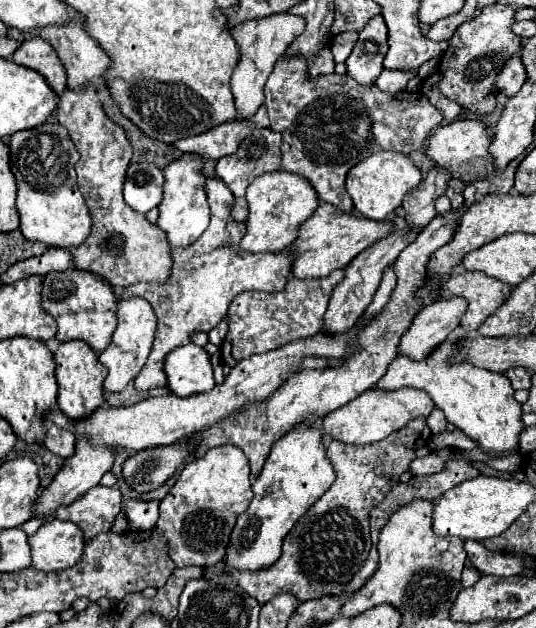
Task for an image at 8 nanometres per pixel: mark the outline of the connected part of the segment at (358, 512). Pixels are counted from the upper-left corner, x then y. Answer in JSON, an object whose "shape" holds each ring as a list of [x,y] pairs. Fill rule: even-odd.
{"shape":[[[416,418],[400,428],[400,432],[394,432],[376,444],[356,446],[330,440],[328,460],[336,470],[336,480],[286,536],[282,556],[270,568],[260,572],[228,574],[236,578],[244,592],[248,592],[248,596],[256,598],[260,604],[266,604],[278,594],[292,594],[300,602],[306,602],[340,592],[360,570],[372,548],[368,526],[370,510],[384,500],[386,492],[398,482],[400,474],[408,470],[410,462],[416,458],[414,450],[424,446],[430,434],[432,432],[426,426],[426,418]]]}

